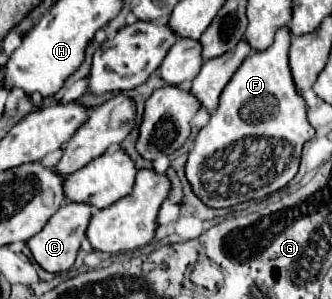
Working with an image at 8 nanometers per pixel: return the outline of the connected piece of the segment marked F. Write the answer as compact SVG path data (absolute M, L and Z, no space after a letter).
M280 28L272 46L246 56L224 88L220 106L196 136L186 178L196 196L212 208L228 208L284 188L298 172L304 144L316 136L288 66L290 38L290 28Z

